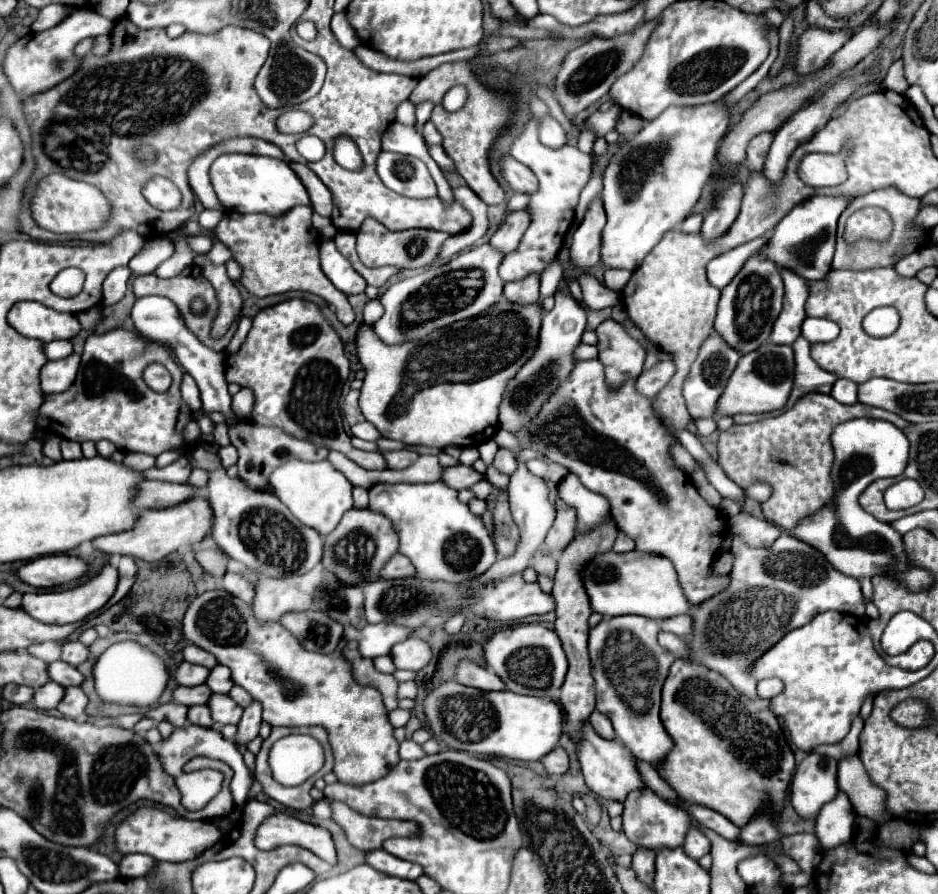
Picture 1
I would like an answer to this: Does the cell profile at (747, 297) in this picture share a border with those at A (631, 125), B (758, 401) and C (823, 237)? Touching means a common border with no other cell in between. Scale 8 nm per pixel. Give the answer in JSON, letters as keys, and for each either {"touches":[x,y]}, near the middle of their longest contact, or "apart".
{"A":"apart","B":{"touches":[755,349]},"C":{"touches":[770,261]}}

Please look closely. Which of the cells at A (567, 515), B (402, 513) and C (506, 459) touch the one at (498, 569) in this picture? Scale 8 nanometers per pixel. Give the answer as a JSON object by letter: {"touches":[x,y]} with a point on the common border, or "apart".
{"A":{"touches":[551,525]},"B":{"touches":[489,568]},"C":{"touches":[515,470]}}

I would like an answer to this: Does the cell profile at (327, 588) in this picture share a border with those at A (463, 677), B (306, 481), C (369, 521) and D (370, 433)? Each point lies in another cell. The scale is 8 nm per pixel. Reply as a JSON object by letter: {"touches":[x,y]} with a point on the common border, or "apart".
{"A":"apart","B":"apart","C":{"touches":[341,579]},"D":"apart"}

